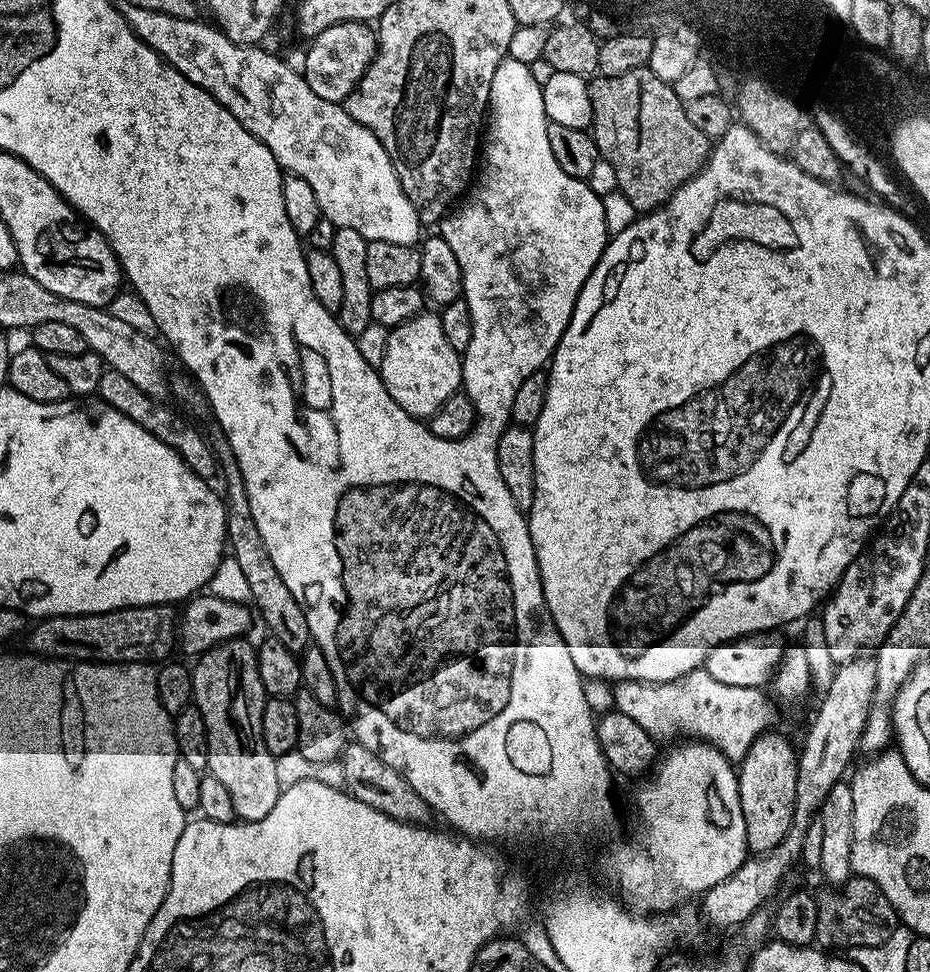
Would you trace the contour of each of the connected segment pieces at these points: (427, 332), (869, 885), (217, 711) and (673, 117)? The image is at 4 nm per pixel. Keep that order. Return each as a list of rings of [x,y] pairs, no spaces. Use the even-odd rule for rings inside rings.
[[[435,311],[419,312],[410,322],[391,329],[386,338],[386,354],[378,369],[382,382],[394,402],[414,418],[433,416],[455,392],[462,388],[462,356],[446,342],[442,322]]]
[[[851,875],[846,883],[839,885],[835,891],[828,892],[817,899],[818,930],[815,943],[824,950],[851,950],[878,946],[894,934],[898,926],[898,917],[890,898],[882,894],[879,886],[865,876]]]
[[[247,639],[228,640],[215,644],[209,652],[203,653],[195,661],[192,673],[192,698],[195,707],[202,710],[206,718],[208,731],[208,772],[226,786],[230,793],[230,802],[234,802],[234,810],[241,821],[261,820],[274,810],[274,802],[278,802],[281,786],[278,782],[276,757],[266,750],[266,742],[262,742],[262,710],[266,693],[262,686],[262,678],[258,678],[258,662],[256,648],[248,645]]]
[[[648,66],[635,68],[626,74],[618,74],[617,76],[601,76],[597,75],[595,79],[587,85],[590,102],[593,104],[593,118],[590,131],[594,142],[598,146],[602,159],[610,162],[610,166],[614,166],[614,178],[616,179],[616,187],[626,198],[630,198],[630,206],[634,206],[634,210],[638,214],[646,212],[654,212],[657,208],[661,208],[668,199],[692,177],[699,174],[704,163],[707,162],[710,155],[710,141],[706,134],[702,134],[702,130],[698,130],[690,122],[690,118],[686,118],[686,110],[684,102],[680,100],[678,94],[675,93],[673,85],[662,78],[656,77]]]

